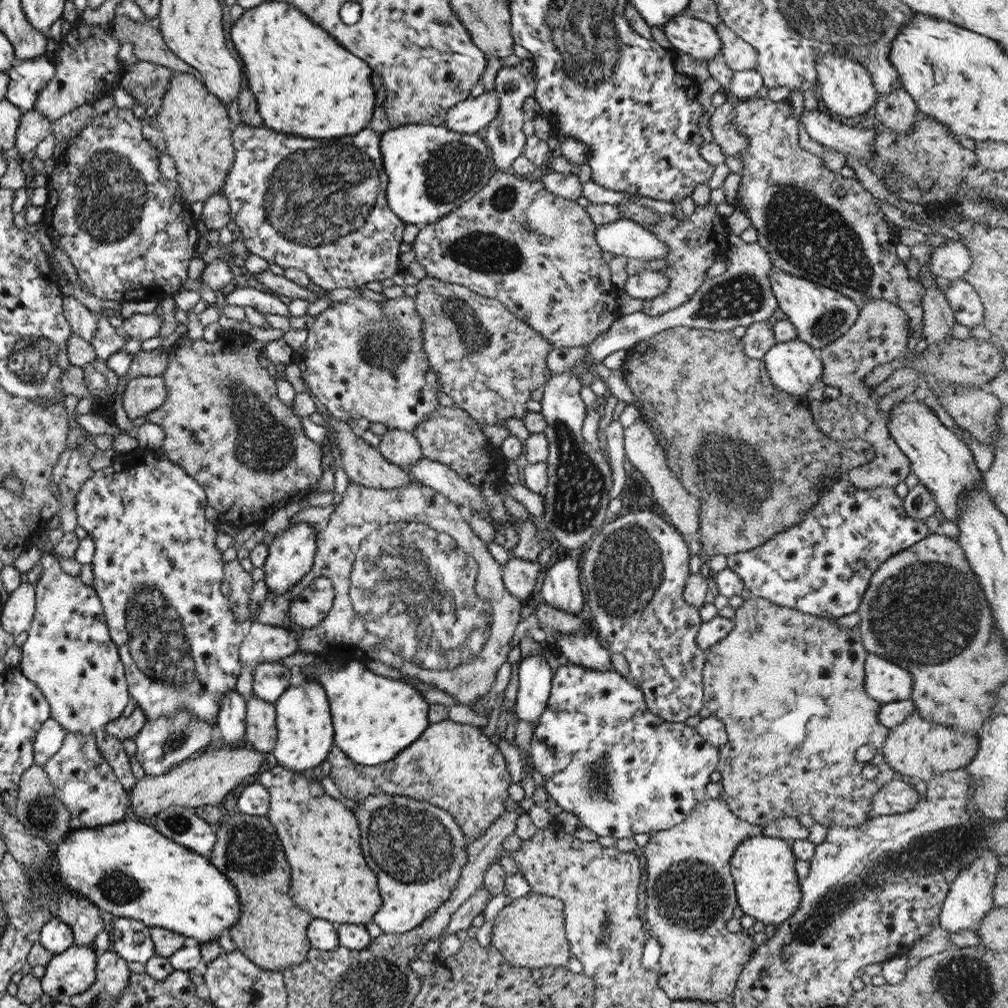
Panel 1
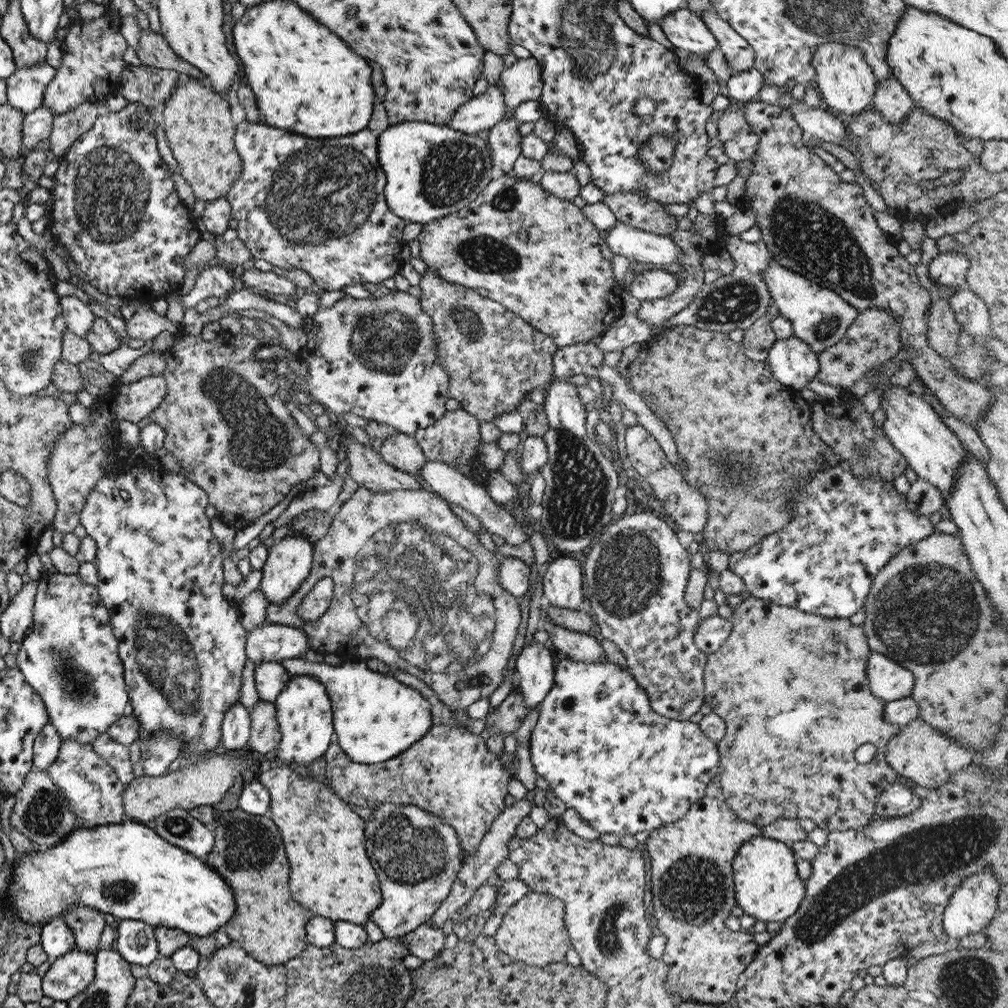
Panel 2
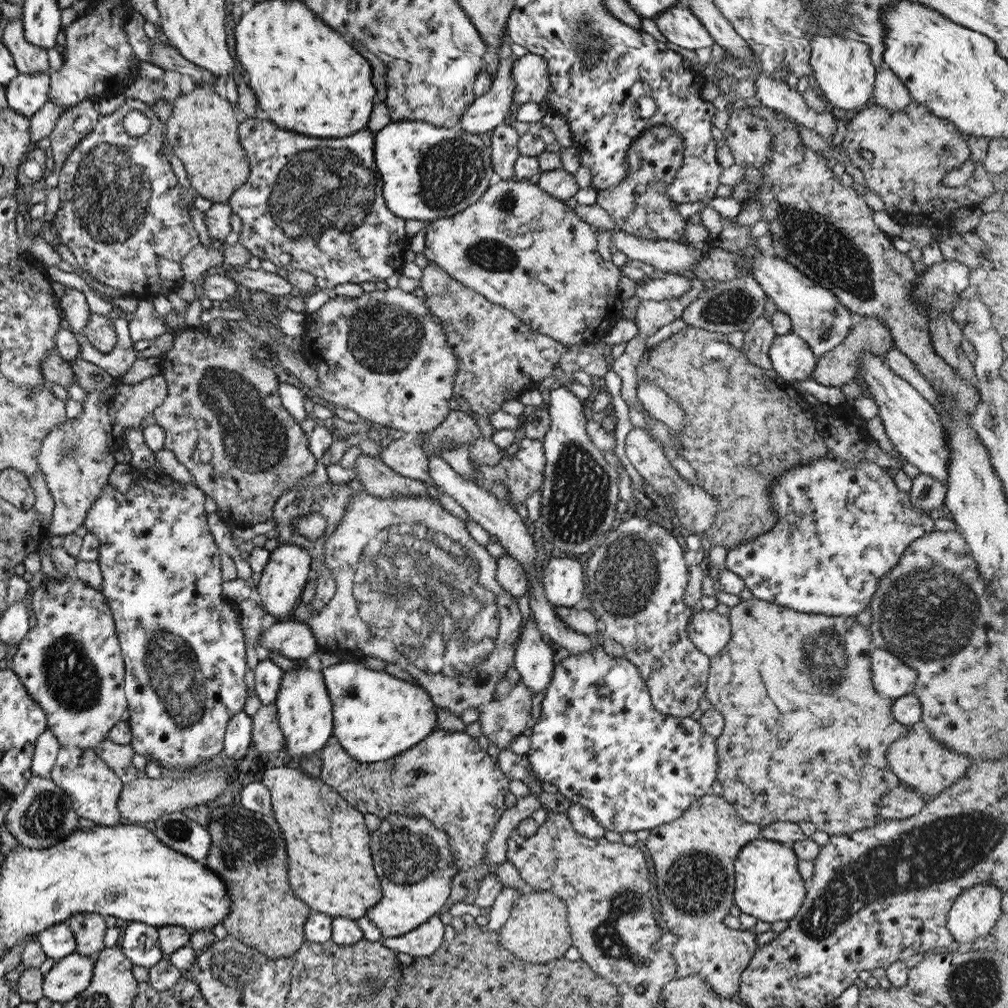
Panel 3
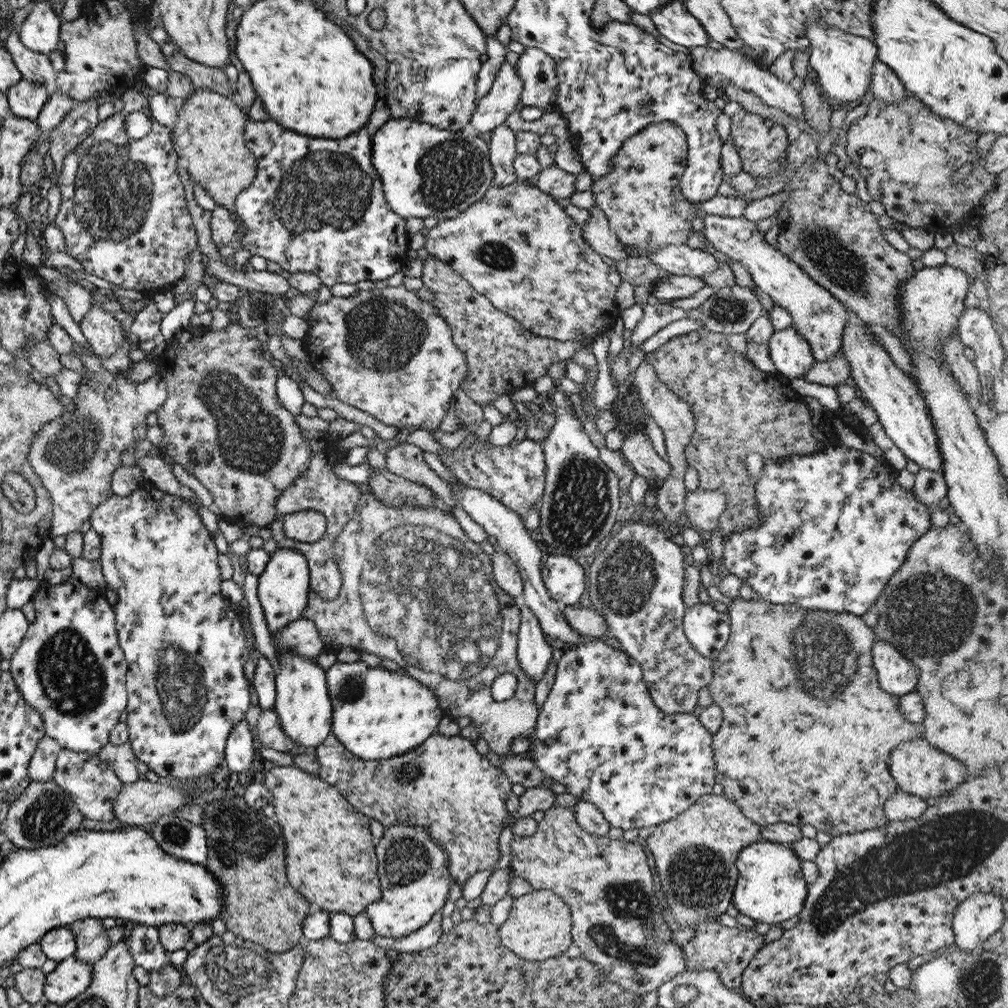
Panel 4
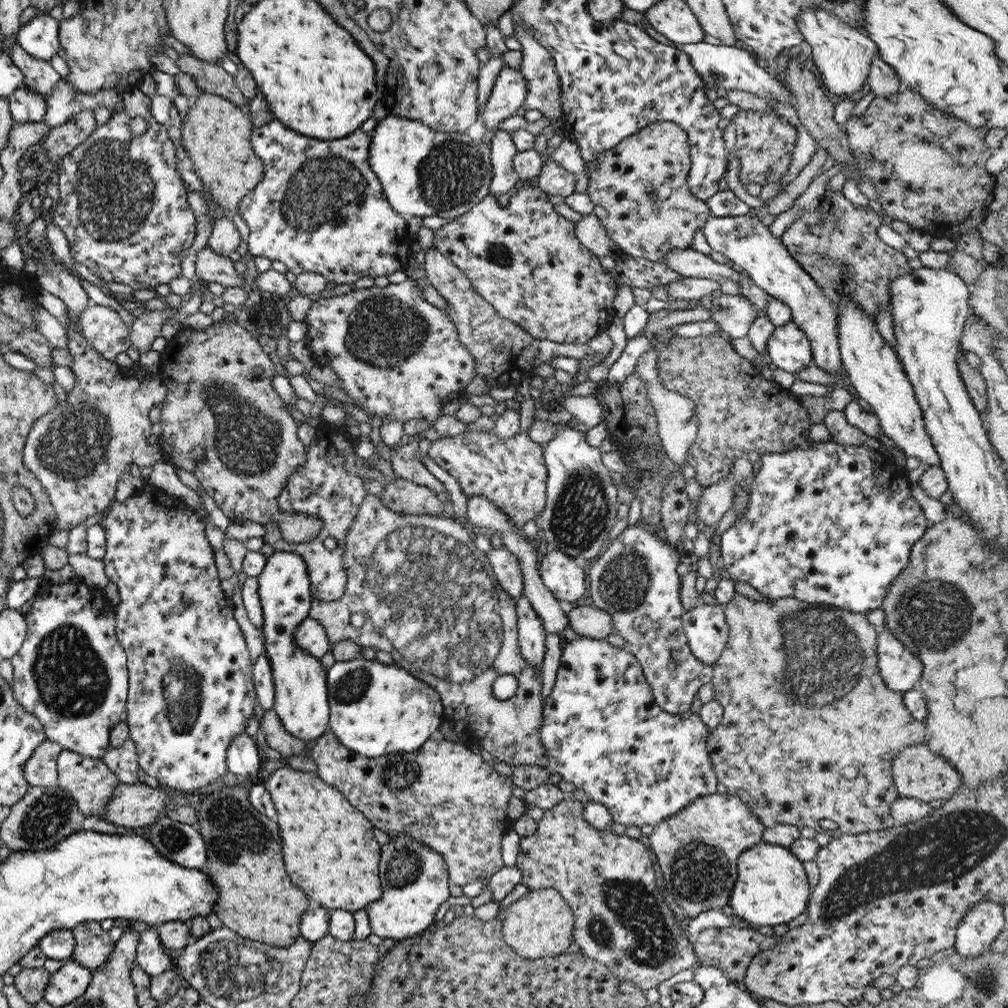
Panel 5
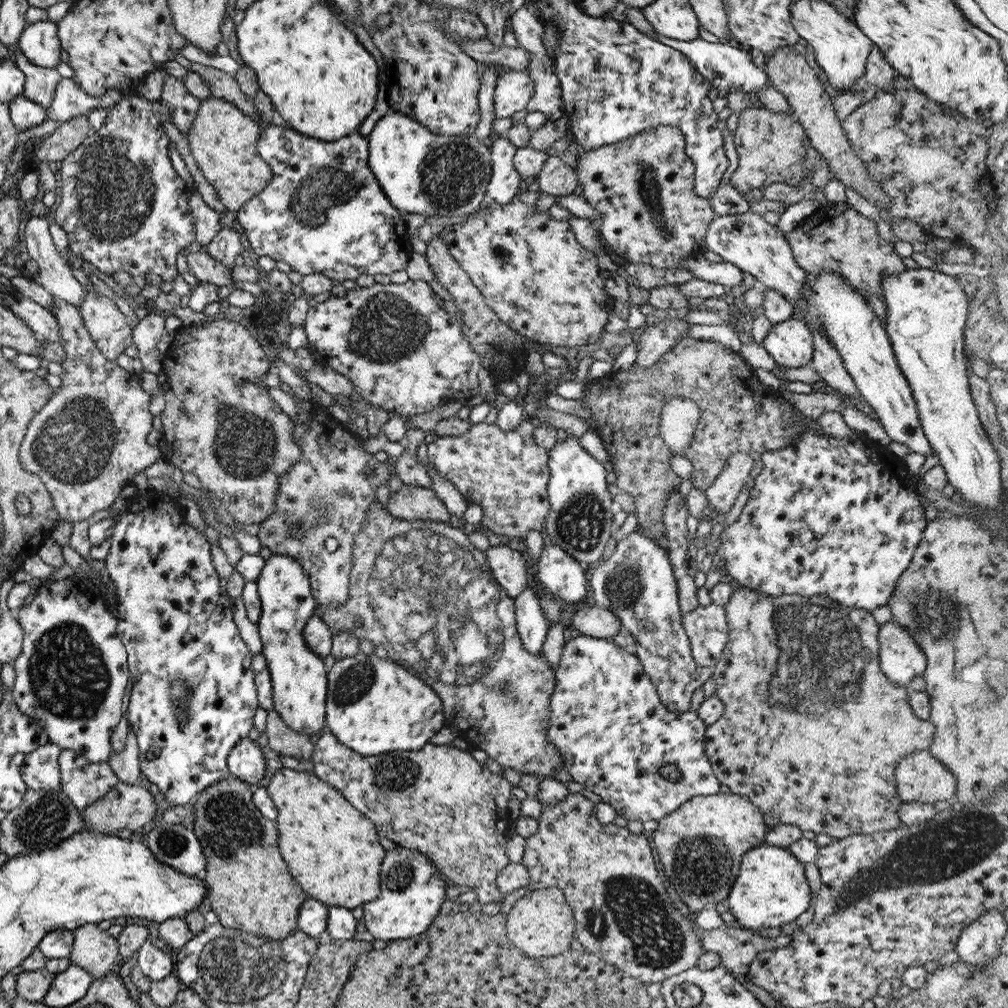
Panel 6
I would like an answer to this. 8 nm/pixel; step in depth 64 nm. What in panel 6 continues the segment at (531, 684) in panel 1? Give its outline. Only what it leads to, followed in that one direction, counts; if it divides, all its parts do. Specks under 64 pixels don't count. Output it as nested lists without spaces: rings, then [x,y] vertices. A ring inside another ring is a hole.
[[[527,586],[513,599],[513,604],[516,630],[521,644],[529,654],[537,654],[545,640],[548,622],[539,608],[535,592]]]

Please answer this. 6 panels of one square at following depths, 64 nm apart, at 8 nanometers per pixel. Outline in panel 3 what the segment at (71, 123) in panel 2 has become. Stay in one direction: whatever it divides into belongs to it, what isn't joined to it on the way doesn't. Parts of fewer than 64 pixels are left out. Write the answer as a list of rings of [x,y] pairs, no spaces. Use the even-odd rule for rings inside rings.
[[[97,99],[84,100],[75,106],[68,107],[57,117],[53,130],[48,134],[49,147],[47,149],[53,158],[56,171],[45,177],[46,191],[57,186],[58,170],[62,162],[77,142],[93,129],[98,117],[97,105]]]

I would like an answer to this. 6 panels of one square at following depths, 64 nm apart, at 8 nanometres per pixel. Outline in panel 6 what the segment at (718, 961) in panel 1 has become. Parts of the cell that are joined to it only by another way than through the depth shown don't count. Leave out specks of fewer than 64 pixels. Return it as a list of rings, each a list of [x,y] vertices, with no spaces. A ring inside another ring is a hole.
[[[719,792],[709,796],[691,796],[677,810],[657,821],[657,829],[649,835],[652,850],[657,855],[667,882],[673,886],[677,898],[694,913],[726,900],[738,874],[741,855],[759,845],[764,840],[766,830],[759,808],[745,796]],[[727,925],[703,932],[699,938],[701,953],[717,954],[719,965],[738,979],[745,976],[755,954],[763,950],[781,948],[791,941],[789,935],[782,933],[775,938],[761,937],[757,932]]]

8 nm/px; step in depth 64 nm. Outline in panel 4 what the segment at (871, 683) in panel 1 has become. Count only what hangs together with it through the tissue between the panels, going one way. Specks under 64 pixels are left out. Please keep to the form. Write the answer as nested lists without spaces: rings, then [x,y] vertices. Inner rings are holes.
[[[875,640],[871,647],[873,668],[876,670],[877,683],[882,692],[898,698],[914,691],[919,676],[919,668],[909,662],[893,644]]]

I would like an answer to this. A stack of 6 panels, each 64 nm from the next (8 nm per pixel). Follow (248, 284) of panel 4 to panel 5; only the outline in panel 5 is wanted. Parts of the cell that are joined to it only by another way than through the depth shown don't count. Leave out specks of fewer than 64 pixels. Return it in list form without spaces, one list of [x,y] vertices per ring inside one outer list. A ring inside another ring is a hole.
[[[205,246],[202,250],[199,250],[195,258],[195,273],[199,279],[199,282],[207,281],[221,285],[222,287],[243,287],[243,284],[250,283],[251,288],[257,288],[265,290],[271,294],[285,295],[289,292],[291,285],[285,279],[284,274],[275,272],[275,270],[269,269],[266,272],[257,273],[254,272],[249,276],[239,276],[232,268],[231,261],[227,256],[216,254],[209,246]]]

